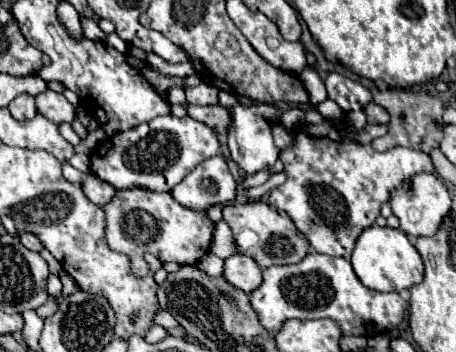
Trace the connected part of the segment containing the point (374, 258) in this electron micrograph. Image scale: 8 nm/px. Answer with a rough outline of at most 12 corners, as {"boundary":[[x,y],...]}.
{"boundary":[[370,226],[352,252],[360,282],[400,292],[424,280],[402,230]]}

